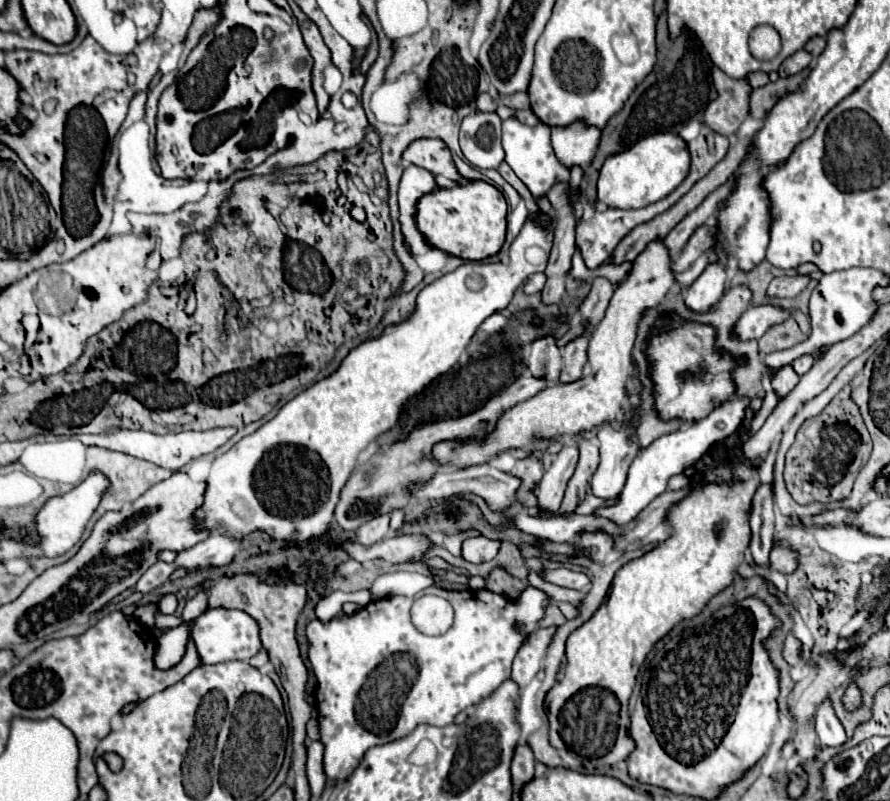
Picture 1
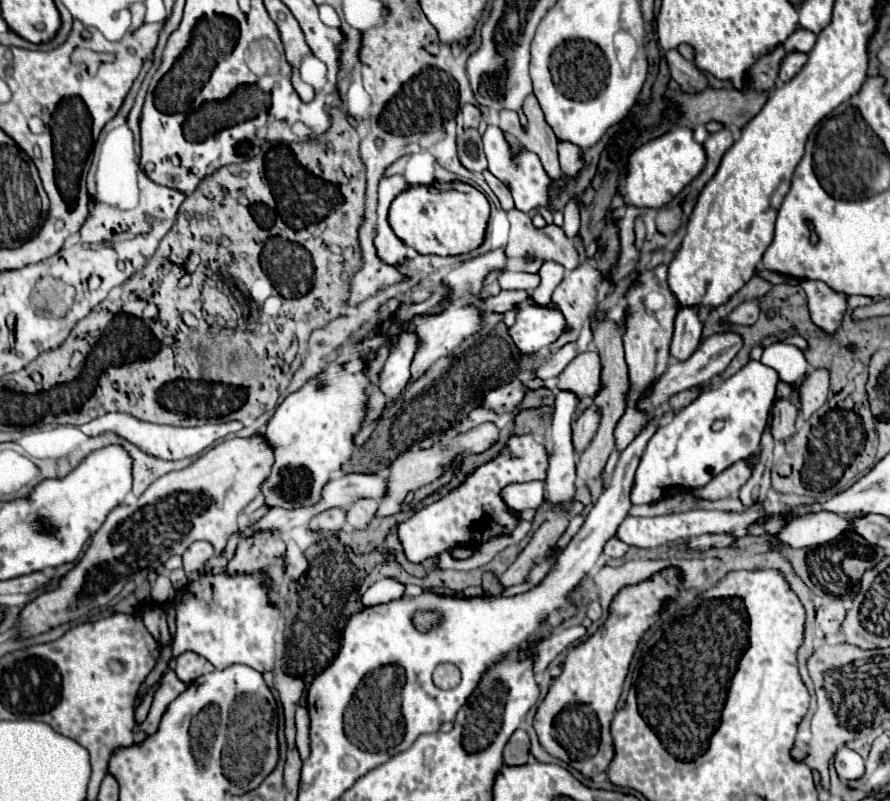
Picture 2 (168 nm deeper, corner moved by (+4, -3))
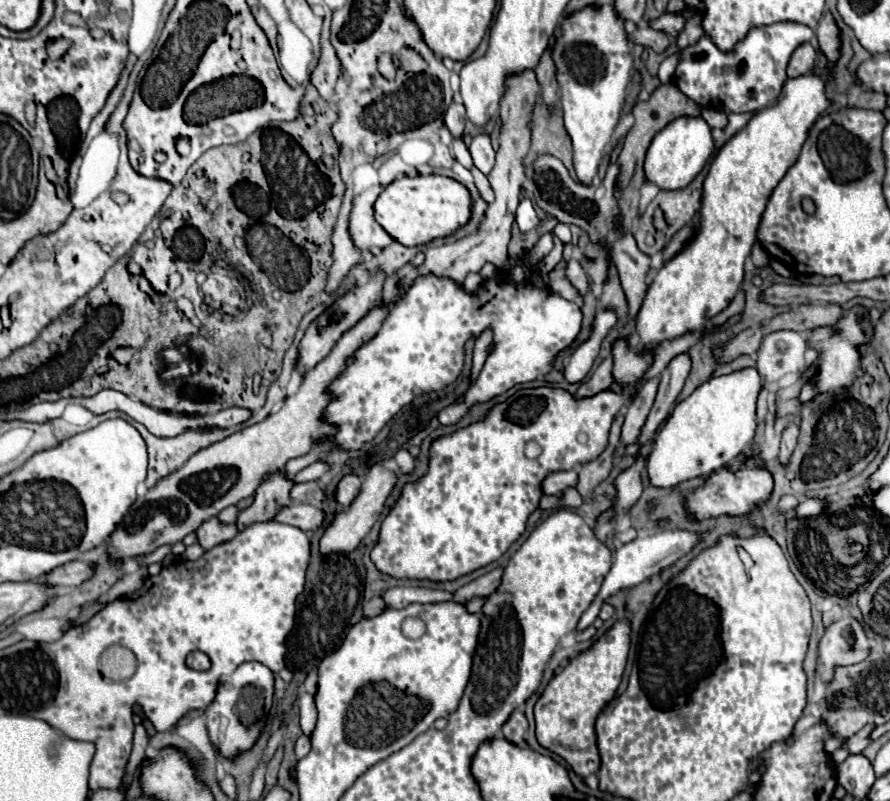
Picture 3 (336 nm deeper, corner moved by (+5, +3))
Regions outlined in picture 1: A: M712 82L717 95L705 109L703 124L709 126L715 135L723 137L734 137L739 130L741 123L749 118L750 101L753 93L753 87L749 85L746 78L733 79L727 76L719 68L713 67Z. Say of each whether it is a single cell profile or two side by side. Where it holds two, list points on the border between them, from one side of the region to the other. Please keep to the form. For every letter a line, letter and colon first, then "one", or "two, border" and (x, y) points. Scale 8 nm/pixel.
A: one

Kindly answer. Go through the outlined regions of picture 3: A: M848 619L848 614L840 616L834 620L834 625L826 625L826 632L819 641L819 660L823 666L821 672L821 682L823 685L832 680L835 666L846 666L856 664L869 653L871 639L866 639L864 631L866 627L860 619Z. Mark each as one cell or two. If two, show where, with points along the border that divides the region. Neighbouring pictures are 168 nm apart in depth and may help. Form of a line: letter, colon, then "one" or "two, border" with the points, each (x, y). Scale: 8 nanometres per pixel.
A: one

